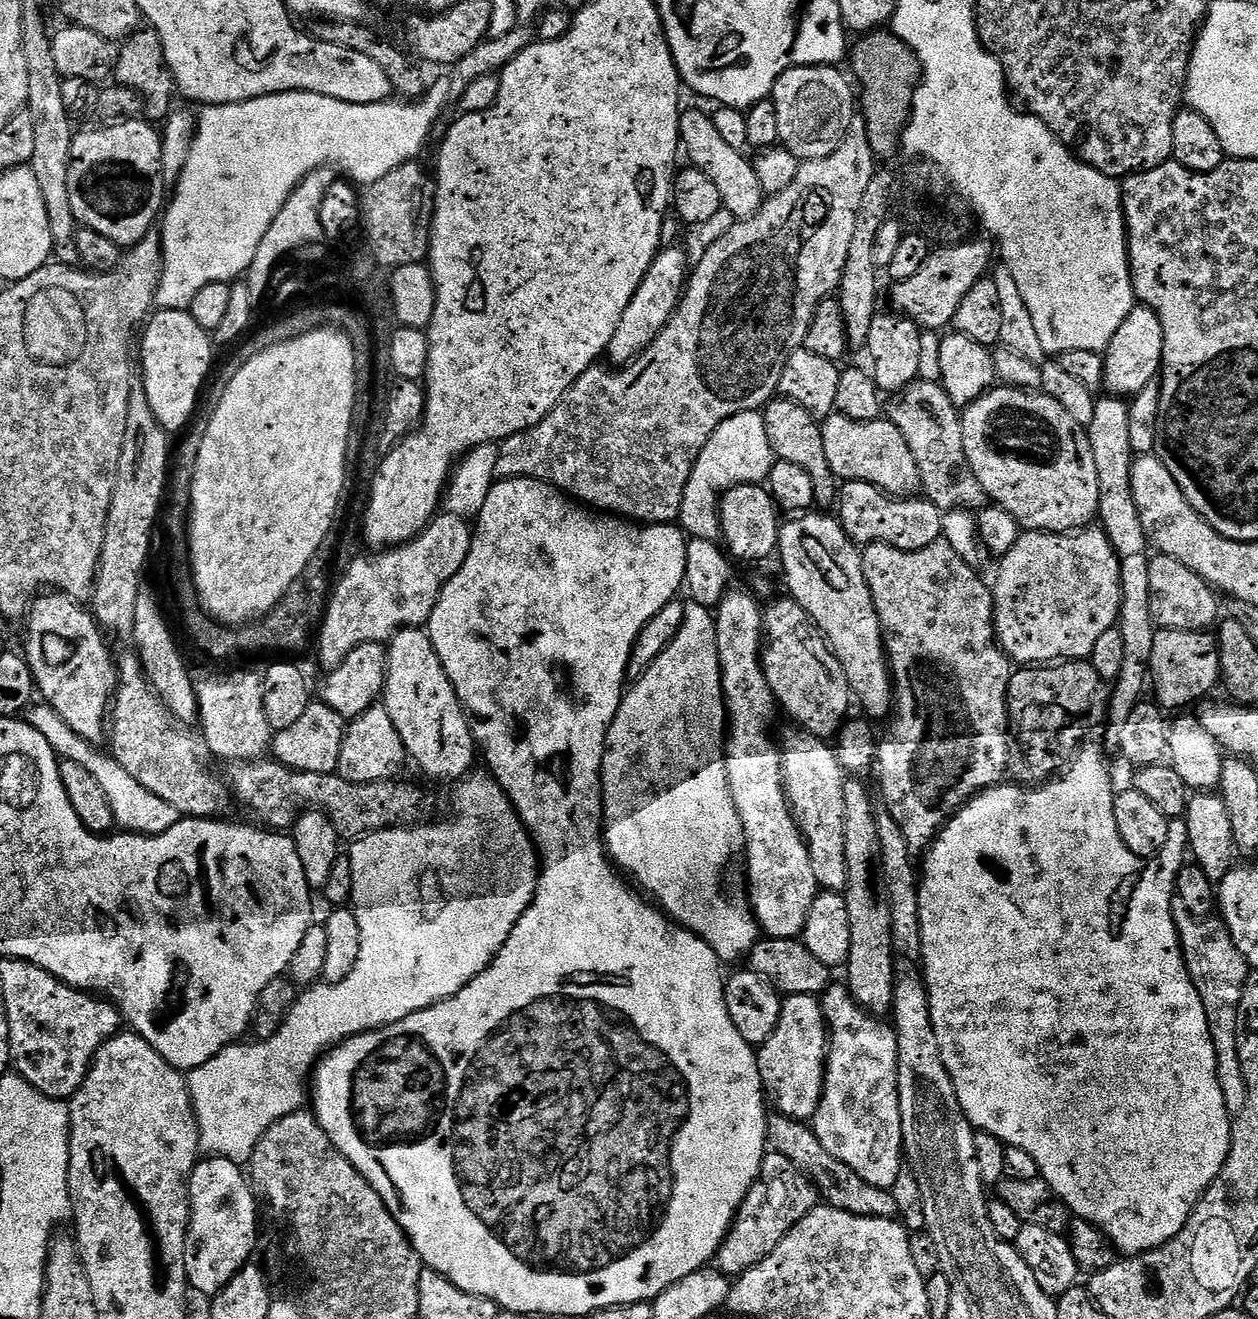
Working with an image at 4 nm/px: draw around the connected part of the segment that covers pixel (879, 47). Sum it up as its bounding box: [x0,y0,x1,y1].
[850,30,922,162]

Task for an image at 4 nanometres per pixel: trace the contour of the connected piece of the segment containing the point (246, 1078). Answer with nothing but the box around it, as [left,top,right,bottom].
[187,775,538,1165]

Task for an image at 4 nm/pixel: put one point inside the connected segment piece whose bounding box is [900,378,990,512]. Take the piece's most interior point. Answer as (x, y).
(932, 423)

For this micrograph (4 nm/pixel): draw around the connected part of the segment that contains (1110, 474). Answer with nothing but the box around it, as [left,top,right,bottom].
[1086,394,1134,532]

